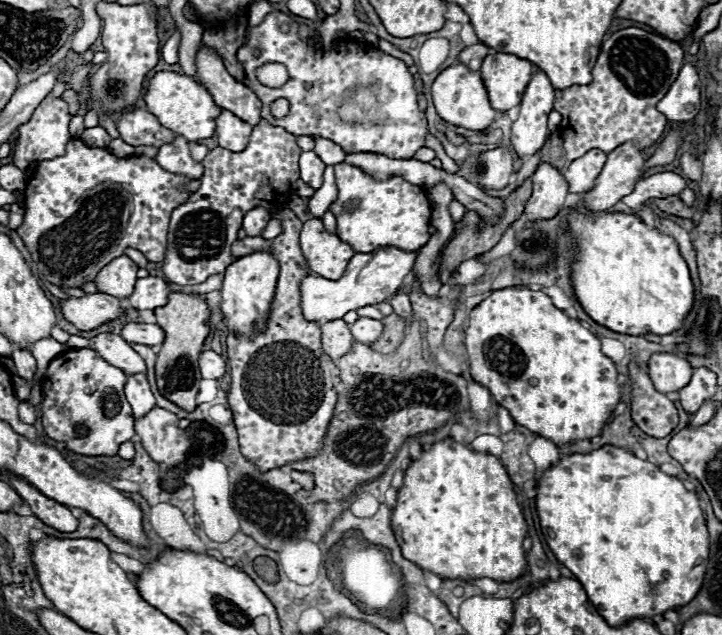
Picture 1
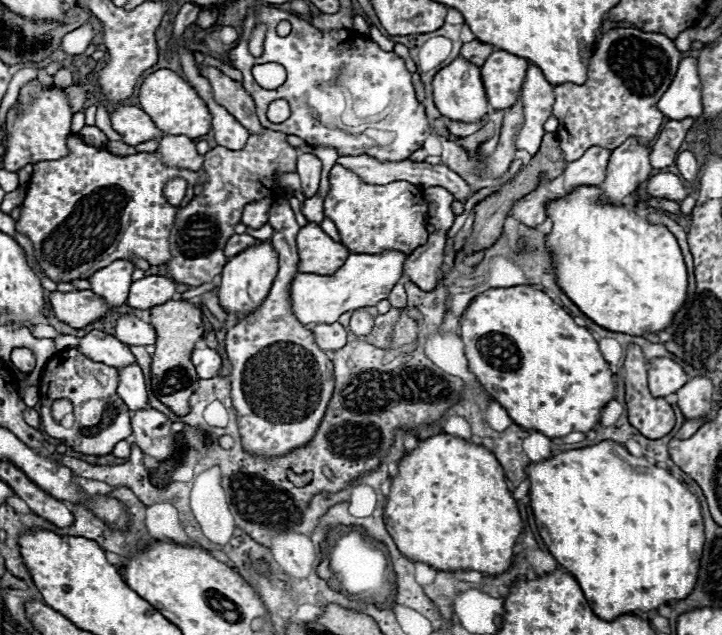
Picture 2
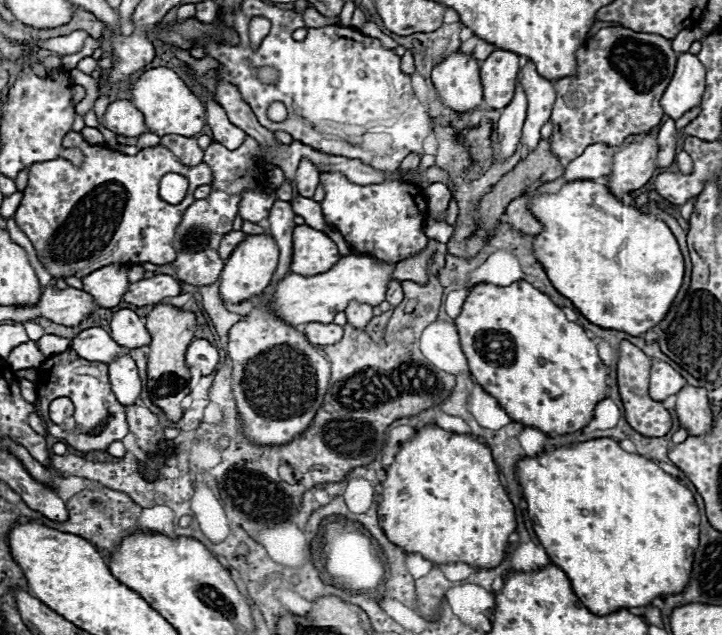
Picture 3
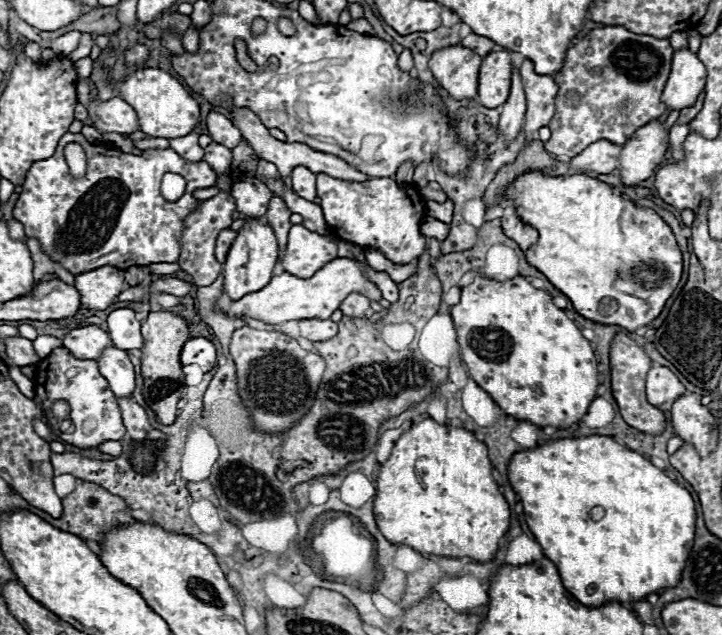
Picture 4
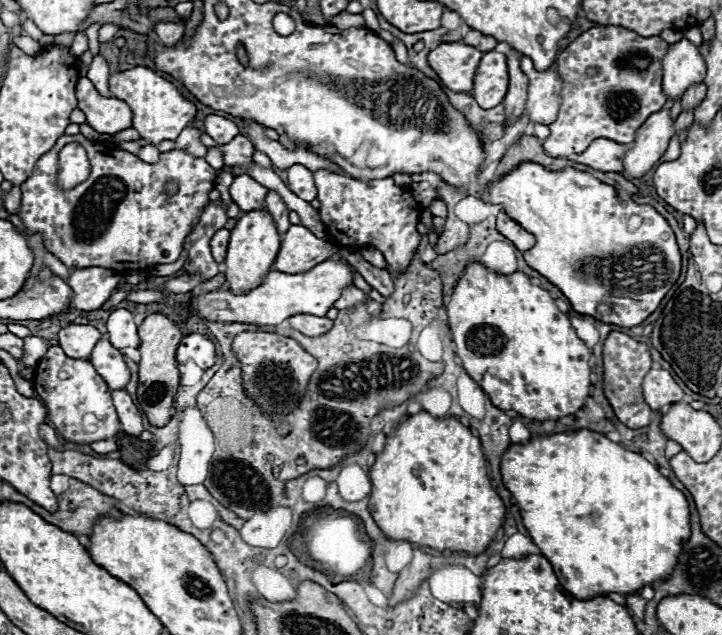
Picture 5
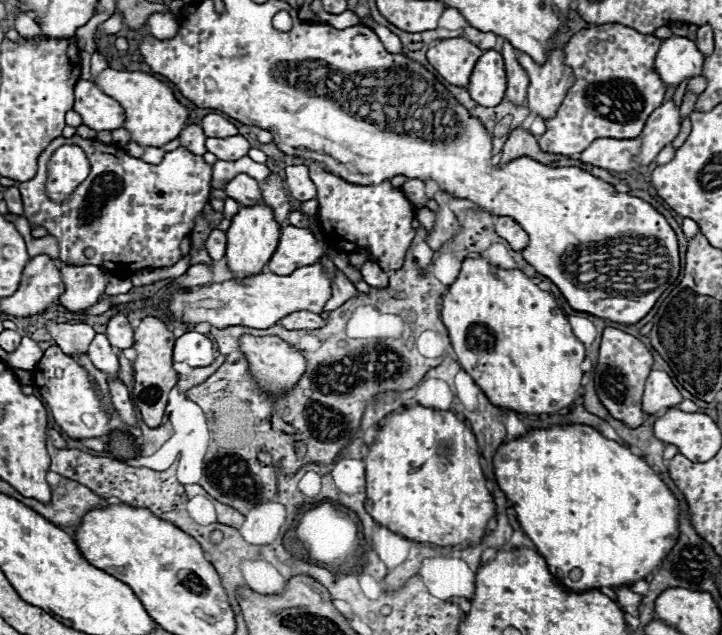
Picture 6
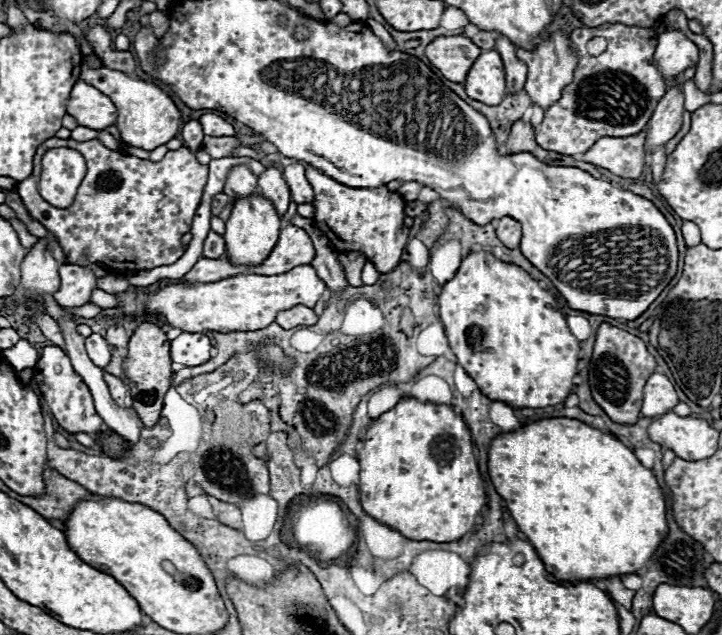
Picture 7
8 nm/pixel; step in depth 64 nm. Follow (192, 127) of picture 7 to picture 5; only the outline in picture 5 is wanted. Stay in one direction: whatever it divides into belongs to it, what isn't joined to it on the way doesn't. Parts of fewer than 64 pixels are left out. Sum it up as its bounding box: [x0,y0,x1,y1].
[174,128,206,158]

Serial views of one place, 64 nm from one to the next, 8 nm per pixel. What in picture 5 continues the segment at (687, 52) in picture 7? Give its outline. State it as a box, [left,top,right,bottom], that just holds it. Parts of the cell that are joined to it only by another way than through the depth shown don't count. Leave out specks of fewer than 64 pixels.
[664,40,706,100]

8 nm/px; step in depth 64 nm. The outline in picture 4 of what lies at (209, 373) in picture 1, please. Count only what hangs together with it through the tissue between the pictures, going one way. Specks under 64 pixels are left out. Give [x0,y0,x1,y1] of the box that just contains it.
[180,338,216,372]

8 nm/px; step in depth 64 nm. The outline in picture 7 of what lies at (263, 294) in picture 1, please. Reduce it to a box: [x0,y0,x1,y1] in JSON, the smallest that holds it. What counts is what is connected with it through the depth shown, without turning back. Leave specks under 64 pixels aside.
[226,194,280,266]

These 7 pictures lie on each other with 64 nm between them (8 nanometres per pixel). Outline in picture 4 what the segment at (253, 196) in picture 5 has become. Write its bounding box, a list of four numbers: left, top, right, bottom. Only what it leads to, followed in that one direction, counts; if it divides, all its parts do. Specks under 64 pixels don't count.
[232,178,274,218]

